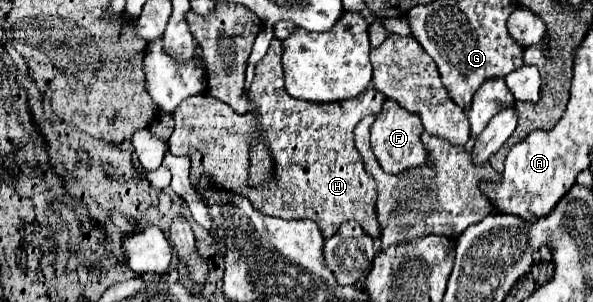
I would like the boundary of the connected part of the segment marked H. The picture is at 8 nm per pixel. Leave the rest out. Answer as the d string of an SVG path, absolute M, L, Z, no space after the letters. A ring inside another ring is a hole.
M272 39L266 57L256 65L250 89L252 101L258 105L256 115L236 115L230 107L210 95L184 99L172 113L174 133L168 141L170 151L190 158L190 183L193 187L201 177L208 177L216 187L252 201L264 215L316 221L324 237L332 237L342 223L354 219L372 239L378 239L380 223L376 221L376 183L364 171L360 153L356 153L354 127L362 117L380 113L386 97L370 83L368 89L352 101L298 101L284 89L280 55L282 41ZM256 135L266 137L276 163L276 181L264 189L252 189L246 183L250 169L248 143Z

